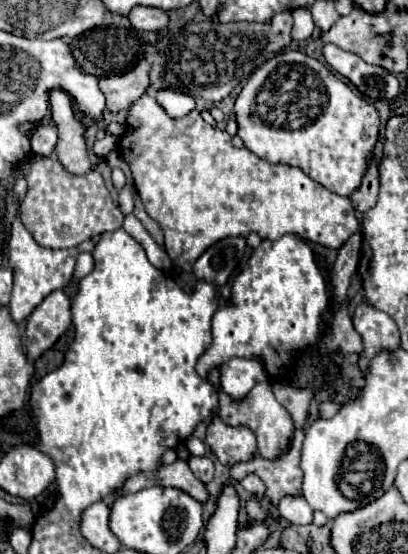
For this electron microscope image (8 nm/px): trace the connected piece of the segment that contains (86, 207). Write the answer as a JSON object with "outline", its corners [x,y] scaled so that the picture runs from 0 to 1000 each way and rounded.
{"outline":[[[113,282],[74,296],[69,347],[49,368],[49,397],[98,444],[181,448],[206,433],[289,415],[304,386],[275,365],[240,307],[221,307],[206,318],[176,318],[132,282]]]}

